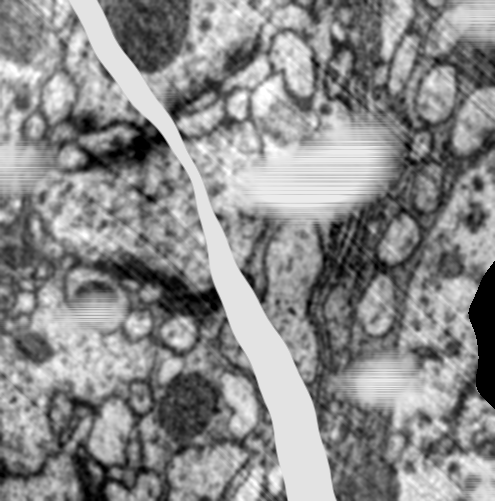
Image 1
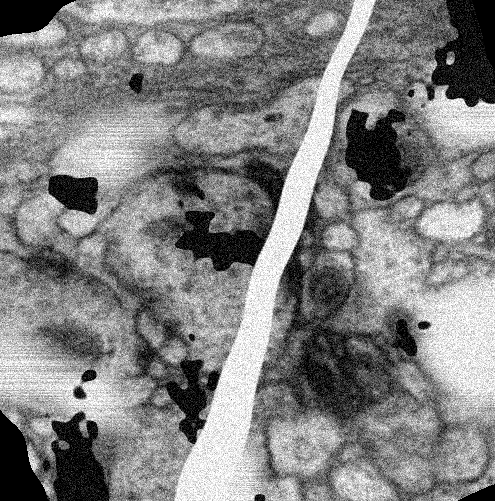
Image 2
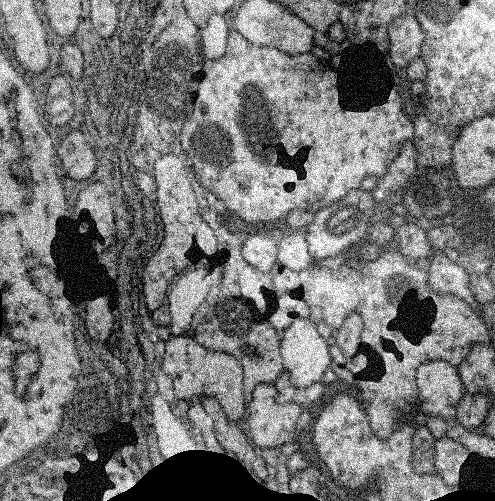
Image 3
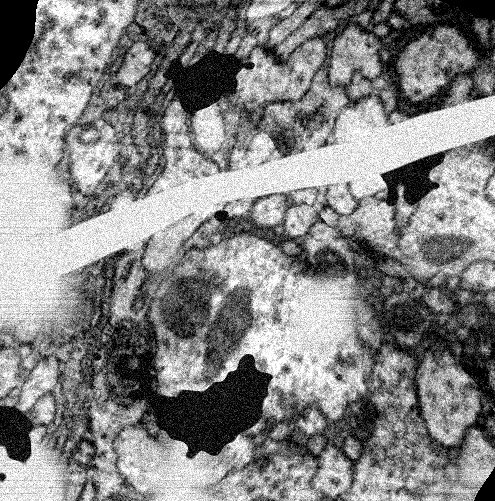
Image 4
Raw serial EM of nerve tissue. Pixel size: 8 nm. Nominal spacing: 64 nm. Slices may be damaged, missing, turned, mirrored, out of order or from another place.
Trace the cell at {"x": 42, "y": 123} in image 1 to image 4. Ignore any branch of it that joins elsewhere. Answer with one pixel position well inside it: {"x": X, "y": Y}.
{"x": 353, "y": 448}

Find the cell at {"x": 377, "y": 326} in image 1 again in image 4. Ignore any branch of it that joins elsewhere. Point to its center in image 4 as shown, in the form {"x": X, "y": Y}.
{"x": 91, "y": 163}

